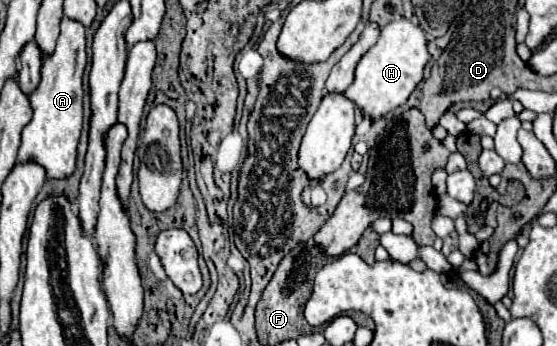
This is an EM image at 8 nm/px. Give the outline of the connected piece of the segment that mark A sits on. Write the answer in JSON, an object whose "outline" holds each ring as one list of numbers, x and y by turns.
{"outline":[[71,18,61,20,61,34,57,38,57,48,53,54,43,58,41,66,41,82,29,94,33,118,21,132,21,148,19,162,37,162,45,166,47,176,63,178,75,170,77,144,83,122,83,70,87,64,85,54,85,26]]}

